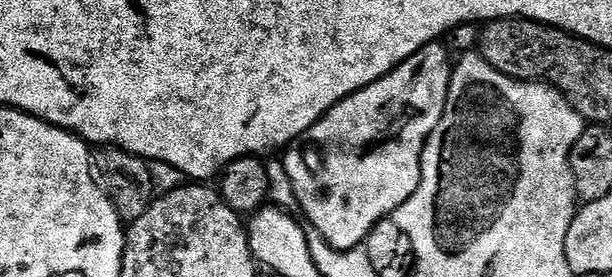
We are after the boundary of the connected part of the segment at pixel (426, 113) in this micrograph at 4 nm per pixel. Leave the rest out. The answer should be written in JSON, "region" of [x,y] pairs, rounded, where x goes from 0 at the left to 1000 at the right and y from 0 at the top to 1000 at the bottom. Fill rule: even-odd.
{"region":[[[721,152],[691,166],[672,209],[665,209],[650,245],[641,245],[626,282],[619,282],[609,303],[603,303],[583,332],[575,332],[565,361],[557,361],[541,401],[533,404],[516,448],[507,455],[495,491],[485,495],[471,545],[464,552],[462,581],[467,599],[469,635],[475,650],[475,671],[480,679],[482,715],[485,718],[484,747],[498,762],[500,783],[497,780],[497,791],[507,812],[511,805],[510,819],[533,859],[534,877],[554,906],[567,910],[592,892],[596,863],[603,852],[603,834],[619,798],[641,783],[647,769],[649,751],[658,744],[658,729],[665,729],[665,715],[672,715],[672,700],[678,700],[678,686],[688,653],[688,560],[694,552],[694,520],[701,509],[703,484],[711,469],[711,455],[717,455],[717,426],[724,426],[730,339],[734,336],[734,300],[740,278],[742,235],[737,227],[737,217],[734,231],[737,188],[729,162],[727,173],[721,162]]]}

